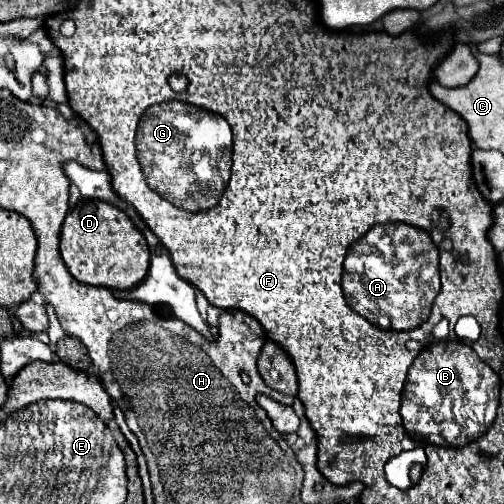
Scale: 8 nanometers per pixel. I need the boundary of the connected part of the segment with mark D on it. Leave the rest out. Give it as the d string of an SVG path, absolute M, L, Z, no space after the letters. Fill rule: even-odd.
M81 198L61 228L61 256L69 272L83 284L131 290L147 276L149 248L125 212L103 200Z

